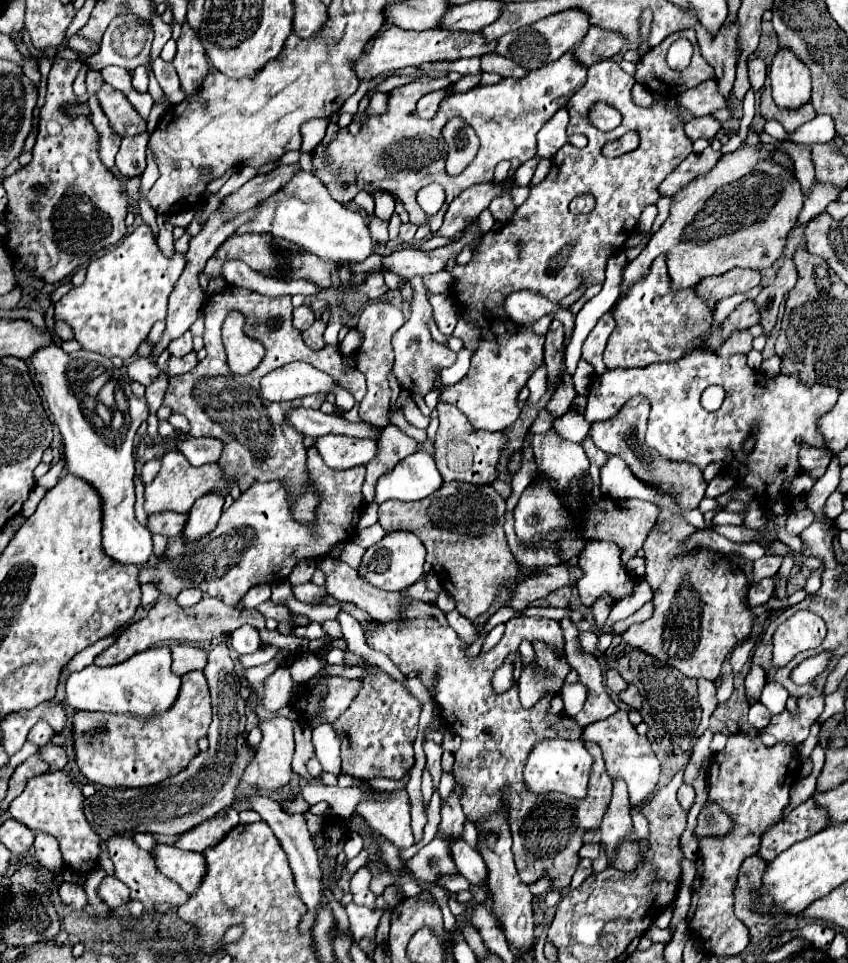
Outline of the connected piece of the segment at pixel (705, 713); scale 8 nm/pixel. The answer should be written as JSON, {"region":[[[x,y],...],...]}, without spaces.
{"region":[[[704,678],[697,679],[697,687],[698,687],[698,700],[700,703],[700,707],[702,708],[702,718],[696,733],[694,733],[694,737],[692,737],[690,755],[693,753],[693,747],[697,743],[700,736],[704,733],[704,731],[709,727],[710,715],[712,715],[713,711],[718,705],[718,701],[716,698],[716,688],[712,681],[708,681]]]}

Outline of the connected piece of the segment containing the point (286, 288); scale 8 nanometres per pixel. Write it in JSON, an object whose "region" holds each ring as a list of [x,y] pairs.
{"region":[[[228,261],[222,267],[224,277],[230,285],[236,287],[244,287],[248,291],[256,291],[260,295],[268,295],[268,297],[278,297],[278,295],[318,295],[320,289],[312,283],[308,283],[308,279],[296,279],[296,281],[266,281],[264,275],[252,271],[244,261]]]}

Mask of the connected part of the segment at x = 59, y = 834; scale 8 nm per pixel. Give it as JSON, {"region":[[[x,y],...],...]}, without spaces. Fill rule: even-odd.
{"region":[[[50,769],[48,773],[32,777],[26,783],[26,789],[22,791],[22,795],[18,795],[10,803],[8,813],[32,831],[44,831],[44,833],[54,835],[60,841],[64,865],[70,867],[72,871],[88,873],[96,867],[98,855],[100,855],[98,835],[92,831],[92,827],[88,825],[88,821],[84,817],[82,789],[76,783],[72,783],[68,773]]]}

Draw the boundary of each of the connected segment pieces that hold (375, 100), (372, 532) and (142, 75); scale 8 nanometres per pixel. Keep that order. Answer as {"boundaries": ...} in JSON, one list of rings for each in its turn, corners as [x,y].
{"boundaries":[[[[376,91],[374,95],[372,95],[372,101],[370,101],[370,107],[366,109],[370,115],[380,115],[380,113],[384,113],[386,111],[386,93],[380,93],[380,91]]],[[[376,523],[376,525],[368,527],[368,529],[356,531],[356,533],[354,533],[354,537],[352,537],[352,541],[354,541],[356,545],[360,545],[360,547],[368,549],[368,547],[376,545],[376,543],[378,543],[382,537],[384,537],[384,529],[382,529],[382,527]]],[[[138,67],[132,75],[132,87],[138,91],[138,93],[146,93],[148,91],[148,71],[146,67]]]]}

